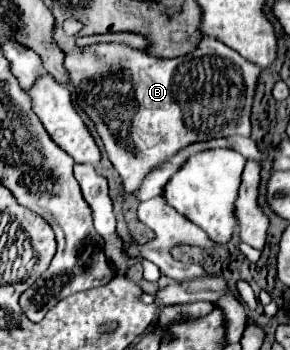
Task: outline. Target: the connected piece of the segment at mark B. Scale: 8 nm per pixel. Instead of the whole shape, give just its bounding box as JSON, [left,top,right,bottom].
[65,36,261,194]

